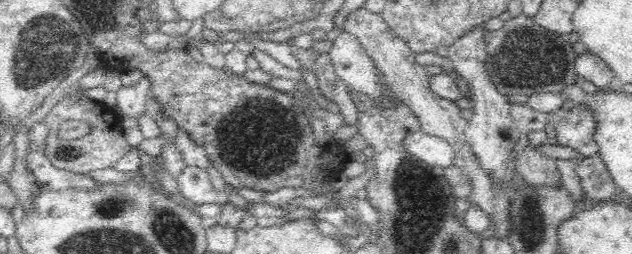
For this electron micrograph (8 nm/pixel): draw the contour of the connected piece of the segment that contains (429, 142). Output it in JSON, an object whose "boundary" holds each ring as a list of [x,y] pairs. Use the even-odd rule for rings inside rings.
{"boundary":[[[421,131],[406,134],[400,147],[410,158],[426,164],[429,168],[445,168],[454,164],[452,148],[443,139]]]}

